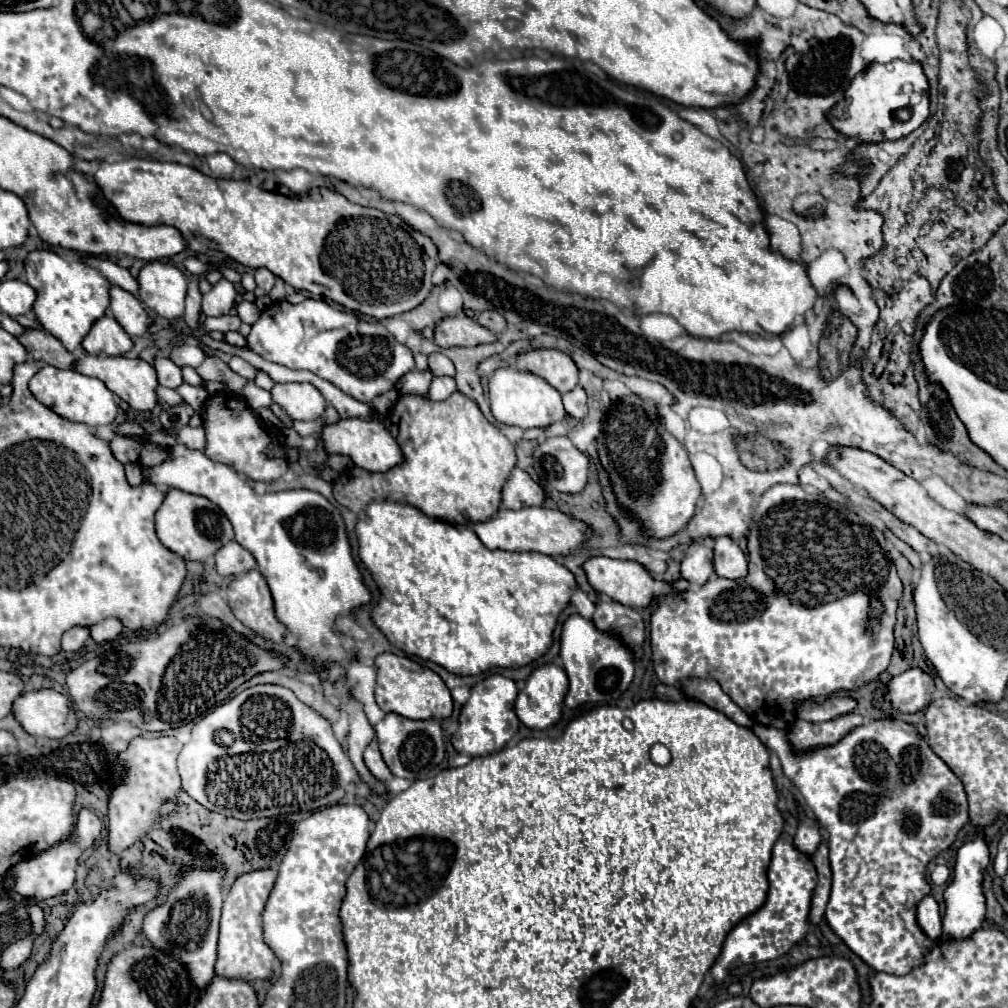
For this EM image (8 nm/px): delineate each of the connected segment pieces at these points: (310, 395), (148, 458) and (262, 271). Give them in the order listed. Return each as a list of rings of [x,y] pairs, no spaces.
[[[308,382],[274,384],[270,394],[292,420],[318,420],[326,408],[322,394]]]
[[[148,443],[140,453],[139,462],[143,466],[152,466],[152,464],[162,462],[162,460],[166,460],[166,458],[168,458],[168,452],[166,452],[164,448]]]
[[[258,268],[256,274],[254,274],[254,278],[256,278],[256,284],[258,284],[260,288],[264,288],[266,292],[272,290],[274,280],[276,280],[276,276],[274,276],[270,270],[266,270],[266,268]]]

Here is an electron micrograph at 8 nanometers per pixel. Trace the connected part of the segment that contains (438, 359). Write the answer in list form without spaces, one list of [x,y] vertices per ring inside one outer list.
[[[430,354],[428,362],[430,362],[430,372],[434,376],[454,376],[456,374],[454,364],[444,354]]]

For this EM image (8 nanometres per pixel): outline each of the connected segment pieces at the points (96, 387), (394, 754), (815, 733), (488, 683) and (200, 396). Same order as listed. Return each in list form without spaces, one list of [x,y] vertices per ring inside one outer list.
[[[44,366],[32,380],[30,380],[30,392],[54,410],[58,416],[70,420],[70,422],[80,422],[86,426],[100,426],[100,424],[112,424],[118,412],[118,406],[114,402],[114,394],[106,388],[104,382],[98,378],[90,378],[84,374],[78,374],[76,370],[62,370],[56,366]]]
[[[386,714],[382,722],[374,726],[380,752],[384,756],[384,762],[388,764],[390,772],[398,778],[408,778],[408,780],[418,780],[426,778],[426,774],[438,766],[444,758],[444,740],[442,740],[442,728],[440,722],[430,718],[430,720],[410,720],[400,714]]]
[[[848,712],[844,716],[826,720],[826,722],[806,722],[806,720],[796,720],[790,728],[790,742],[794,750],[812,750],[818,746],[834,744],[840,738],[844,738],[852,728],[862,724],[862,716]]]
[[[490,674],[470,690],[468,702],[462,706],[458,716],[458,730],[452,734],[452,746],[460,754],[468,756],[486,756],[502,750],[508,740],[518,732],[518,716],[514,714],[514,700],[518,688],[510,678],[500,674]]]
[[[180,384],[178,388],[174,388],[178,394],[180,394],[180,398],[186,402],[186,404],[190,404],[198,414],[202,414],[202,410],[206,408],[206,400],[210,398],[210,394],[202,388],[202,386],[190,386],[190,384]]]

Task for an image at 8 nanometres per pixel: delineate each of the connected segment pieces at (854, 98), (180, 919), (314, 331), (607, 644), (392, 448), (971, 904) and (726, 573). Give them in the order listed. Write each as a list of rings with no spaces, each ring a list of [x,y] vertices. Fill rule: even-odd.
[[[892,60],[886,64],[874,62],[866,70],[862,70],[848,90],[844,98],[832,108],[828,120],[832,126],[848,138],[862,138],[866,142],[880,140],[898,140],[914,132],[930,114],[930,94],[928,94],[928,78],[922,70],[922,64],[916,60]],[[900,108],[912,108],[912,116],[908,120],[898,120],[896,112]]]
[[[188,870],[180,884],[170,892],[170,898],[146,914],[144,936],[160,950],[170,952],[176,960],[186,964],[192,984],[204,990],[214,976],[218,920],[222,910],[222,872],[220,870]]]
[[[312,298],[300,304],[272,304],[260,314],[258,322],[252,324],[252,332],[246,340],[248,348],[264,360],[294,370],[310,370],[366,404],[388,392],[406,372],[414,370],[412,352],[380,322],[364,322],[352,312]]]
[[[580,614],[568,616],[562,624],[560,658],[570,680],[570,688],[564,698],[568,708],[582,708],[586,704],[616,704],[634,678],[634,658],[630,650],[626,650],[626,646],[622,646],[614,634],[602,634],[602,630],[598,630],[592,620]]]
[[[346,418],[332,426],[324,426],[322,440],[330,454],[346,454],[352,458],[352,462],[356,466],[370,470],[370,472],[386,472],[388,468],[392,468],[404,460],[400,446],[392,438],[392,434],[384,428],[384,424],[378,422],[376,418],[368,418],[368,420]]]
[[[976,832],[974,836],[966,838],[962,842],[962,846],[958,848],[954,882],[944,892],[946,910],[944,910],[944,918],[942,918],[942,940],[966,938],[976,928],[982,926],[984,916],[986,916],[986,898],[982,894],[982,876],[984,876],[988,862],[990,862],[990,852],[988,852],[988,844],[986,844],[986,838],[982,832]]]
[[[714,538],[714,570],[722,578],[744,578],[748,574],[746,554],[732,538]]]

